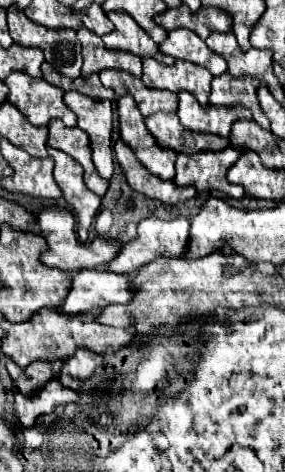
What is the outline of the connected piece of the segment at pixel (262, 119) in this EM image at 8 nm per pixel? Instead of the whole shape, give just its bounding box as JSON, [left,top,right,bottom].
[209,71,269,129]

